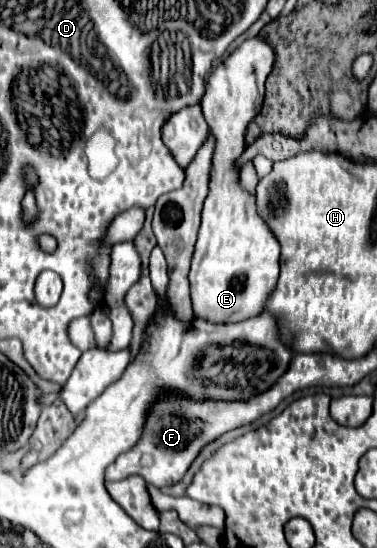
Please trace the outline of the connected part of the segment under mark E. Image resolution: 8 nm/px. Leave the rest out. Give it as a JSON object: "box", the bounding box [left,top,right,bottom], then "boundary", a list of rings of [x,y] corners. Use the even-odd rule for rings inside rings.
{"box":[188,40,280,322],"boundary":[[[246,40],[212,72],[200,102],[204,118],[216,136],[216,150],[210,192],[204,200],[202,224],[188,278],[194,316],[210,322],[240,322],[258,316],[278,280],[280,246],[262,218],[258,218],[254,196],[238,186],[238,170],[234,168],[234,160],[244,150],[244,130],[262,106],[264,82],[272,70],[272,62],[274,52],[264,40]]]}

